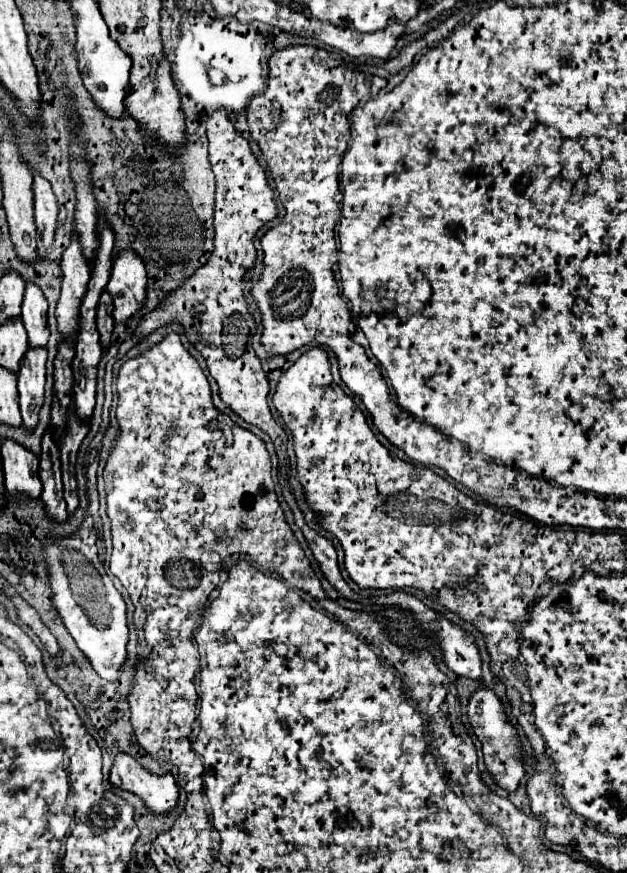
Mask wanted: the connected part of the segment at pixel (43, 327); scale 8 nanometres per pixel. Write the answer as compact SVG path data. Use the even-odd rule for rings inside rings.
M35 284L25 286L25 300L21 312L23 326L27 330L29 348L47 348L49 328L47 328L47 300Z

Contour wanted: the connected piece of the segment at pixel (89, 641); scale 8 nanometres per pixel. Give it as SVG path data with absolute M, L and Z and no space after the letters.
M85 520L81 530L63 540L49 538L45 542L45 560L51 574L51 590L55 592L53 604L59 610L63 624L77 642L79 650L87 656L93 670L109 682L119 680L121 666L127 660L127 606L123 596L105 574L105 562L97 548L93 520Z

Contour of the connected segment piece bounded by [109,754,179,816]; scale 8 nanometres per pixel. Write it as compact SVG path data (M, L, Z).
M119 754L115 758L109 782L115 788L127 790L139 796L153 814L163 816L177 808L179 788L173 776L171 774L163 774L163 776L151 774L149 770L141 768L141 764L129 754Z

